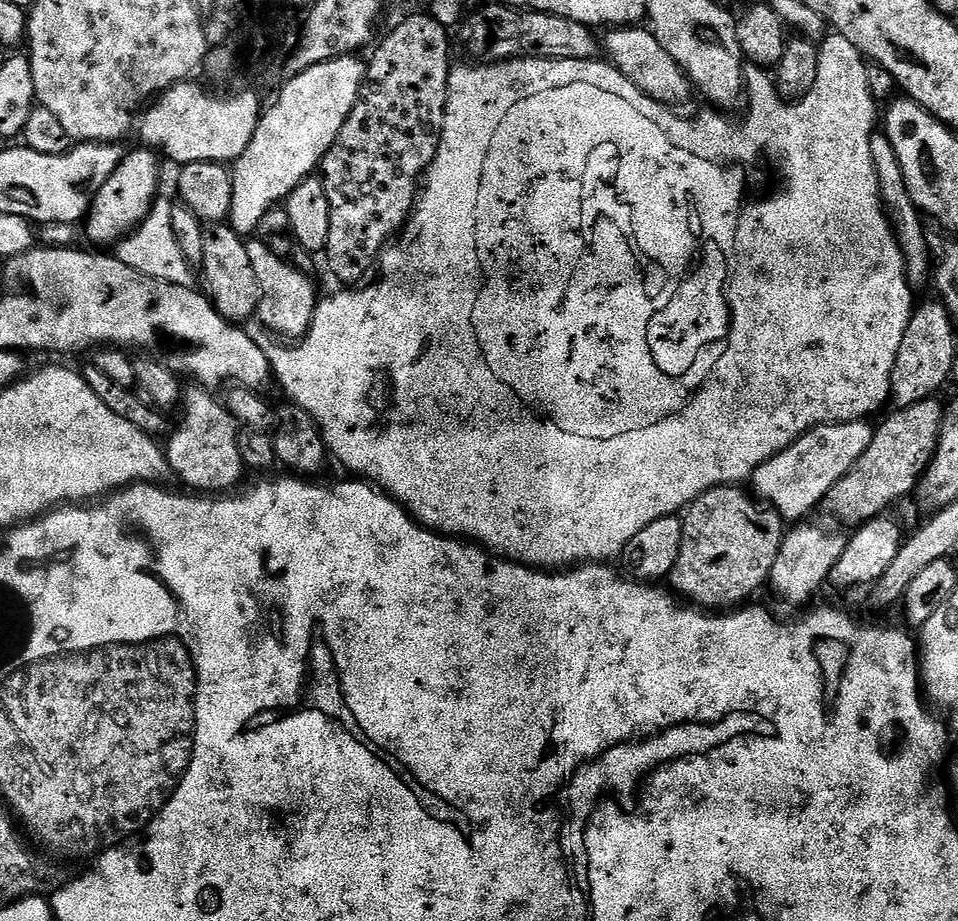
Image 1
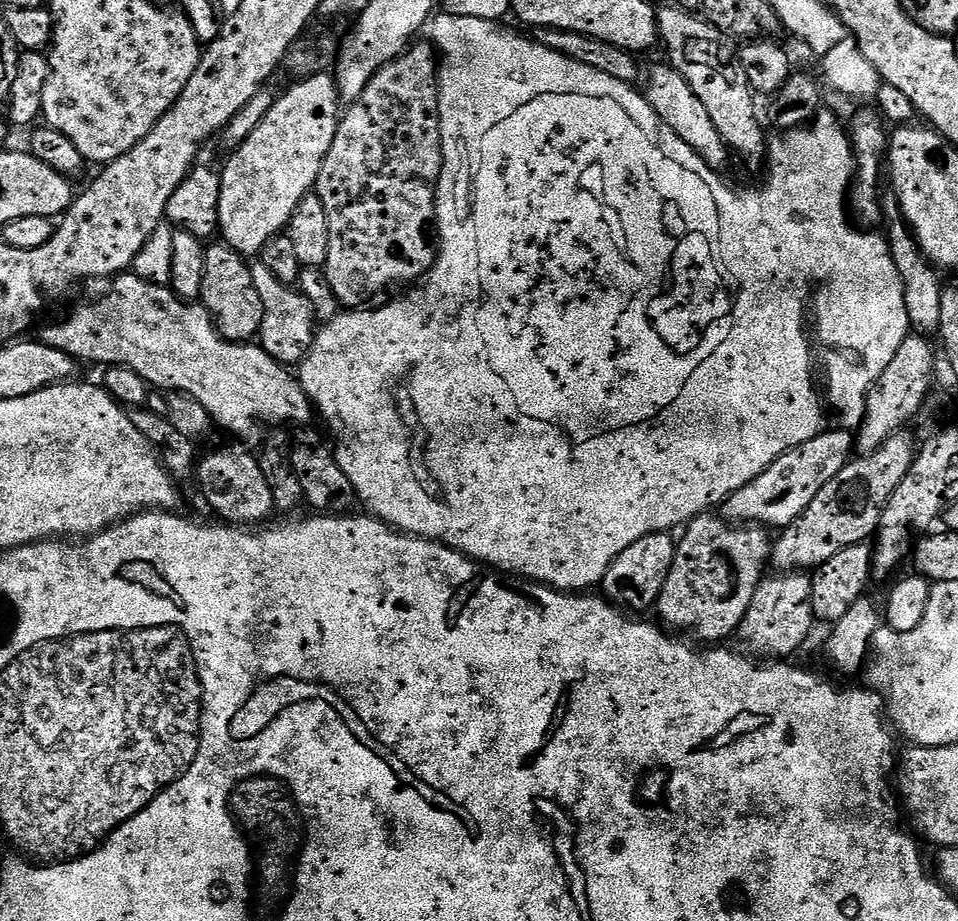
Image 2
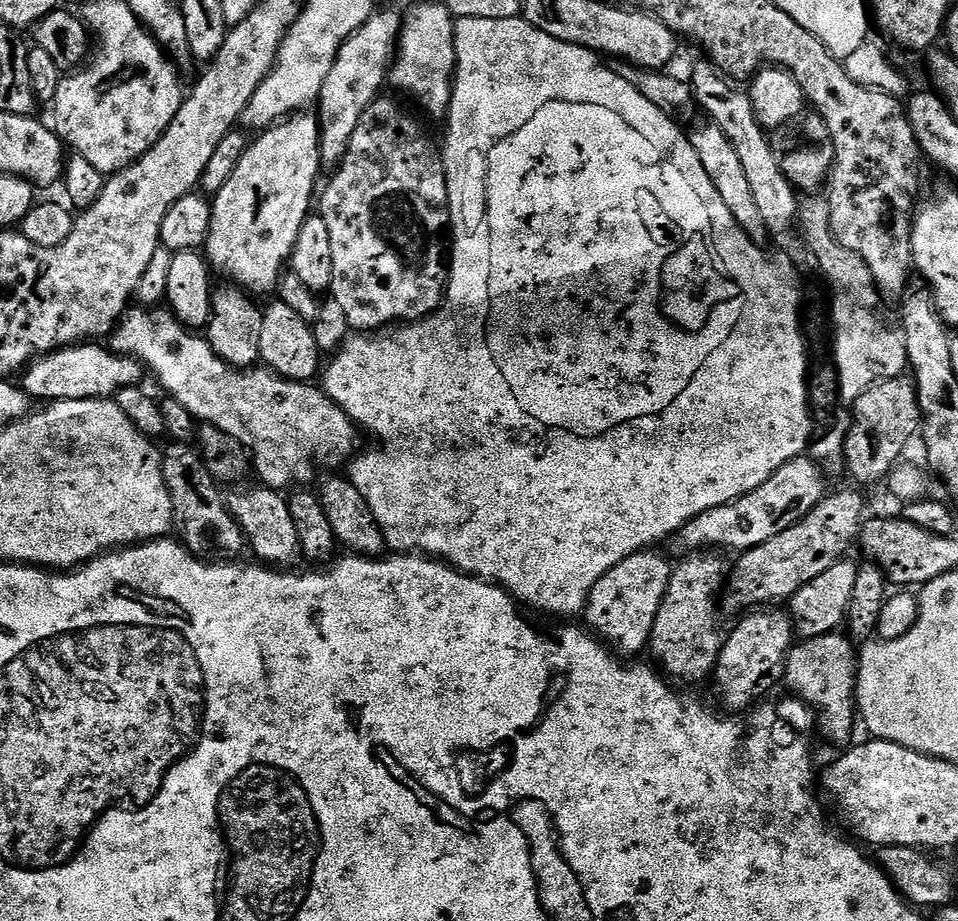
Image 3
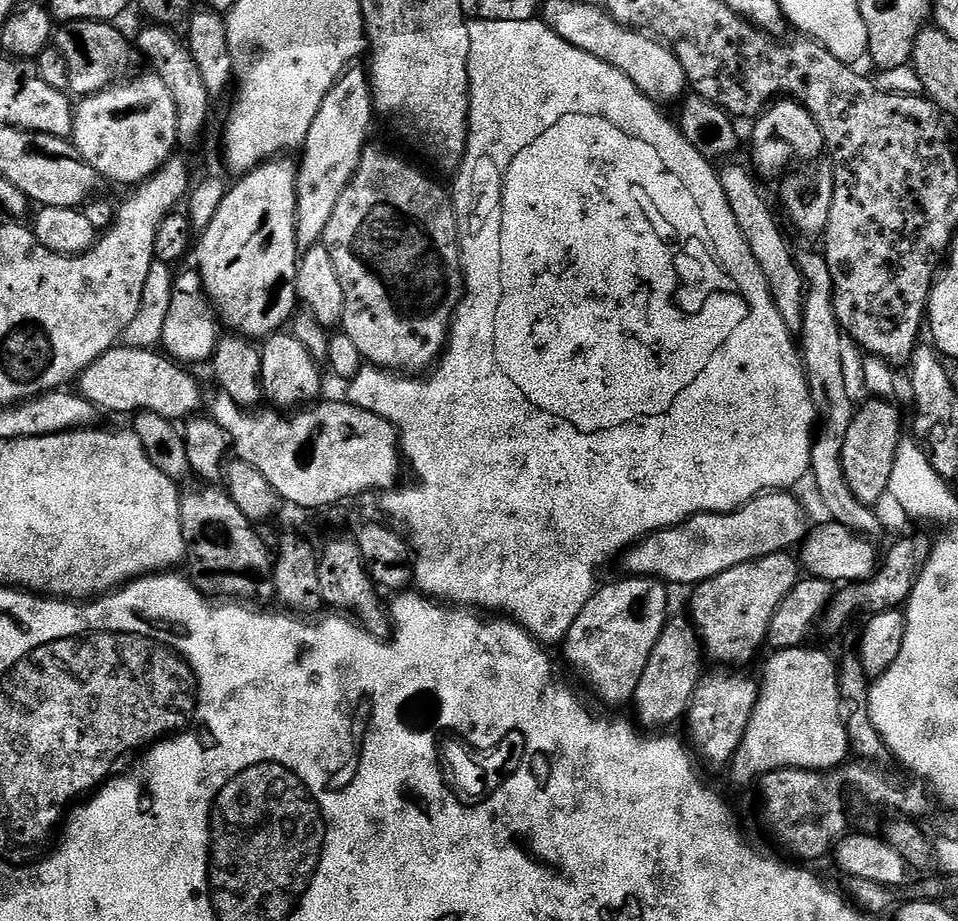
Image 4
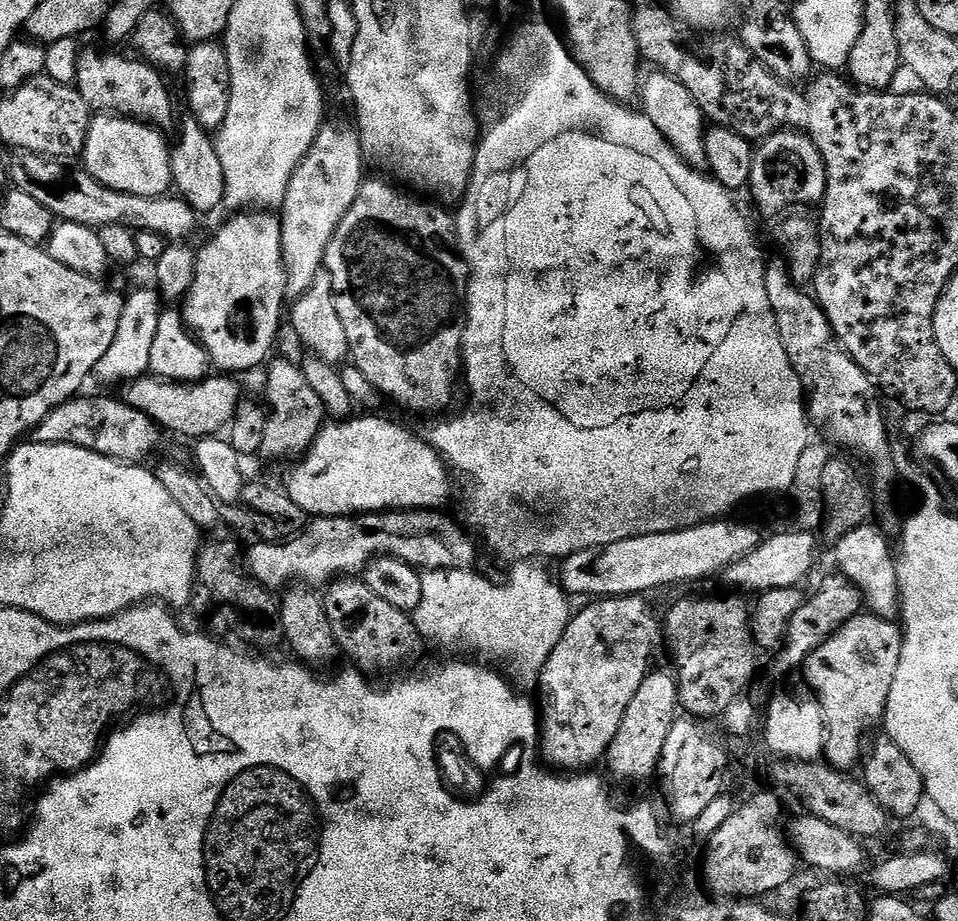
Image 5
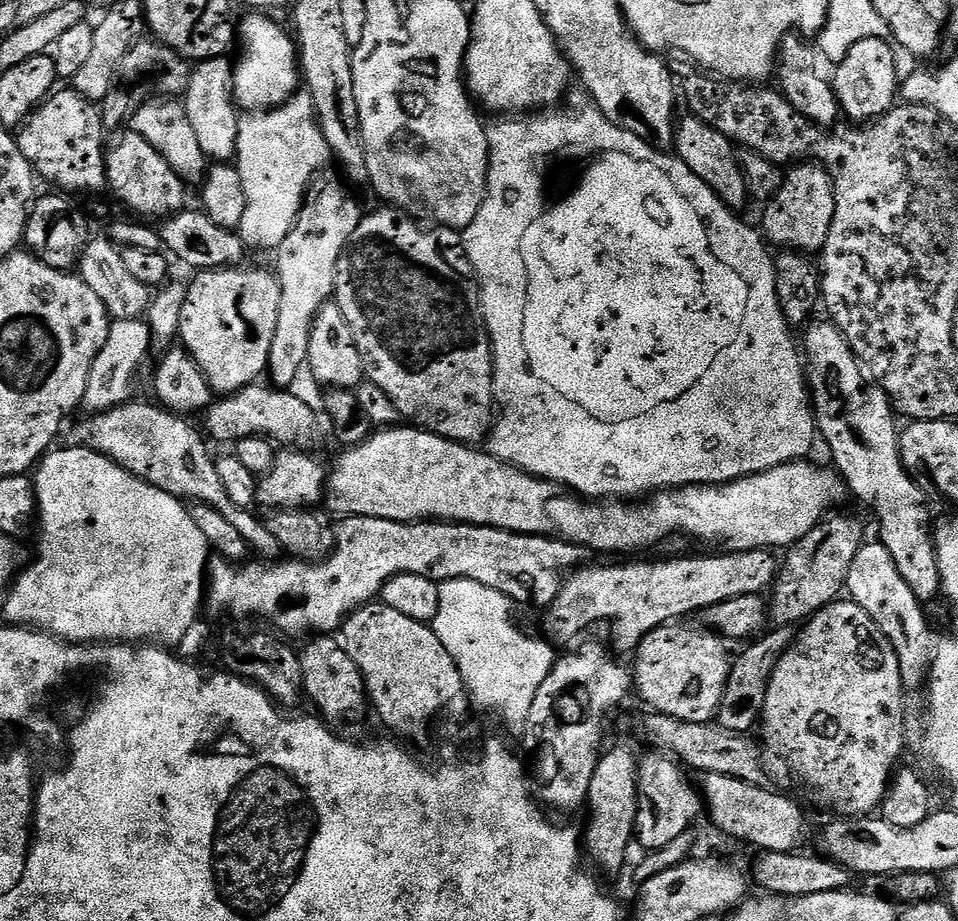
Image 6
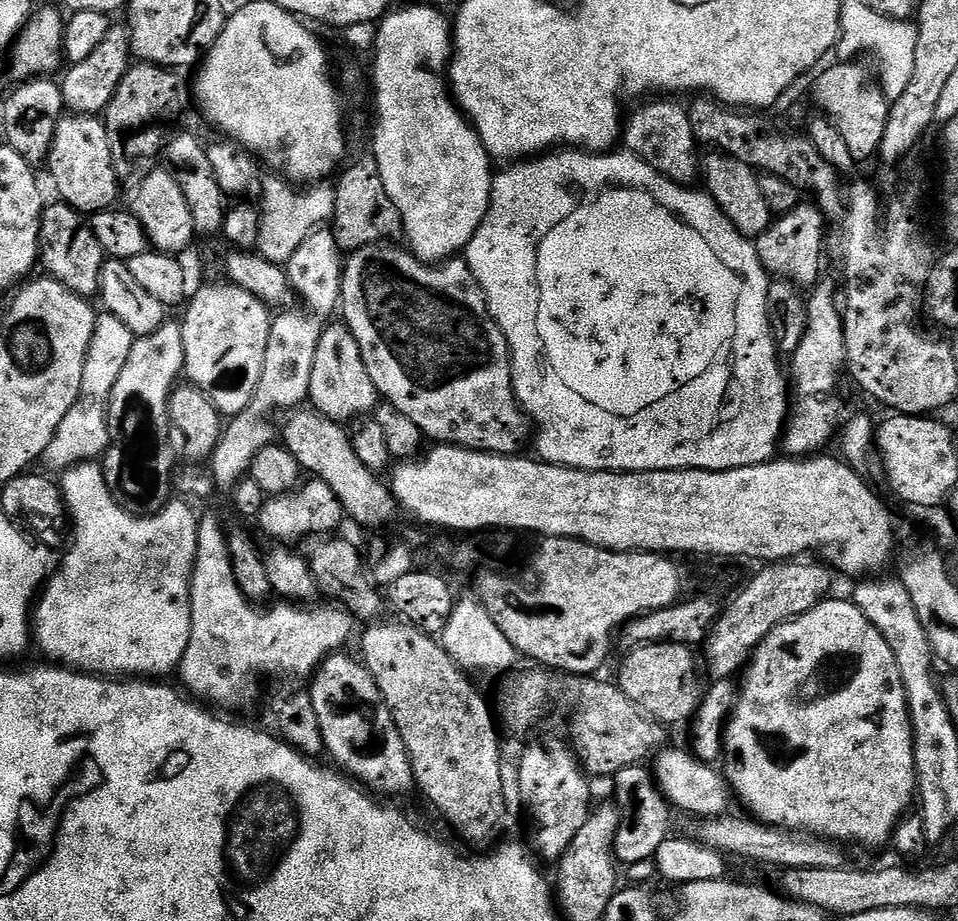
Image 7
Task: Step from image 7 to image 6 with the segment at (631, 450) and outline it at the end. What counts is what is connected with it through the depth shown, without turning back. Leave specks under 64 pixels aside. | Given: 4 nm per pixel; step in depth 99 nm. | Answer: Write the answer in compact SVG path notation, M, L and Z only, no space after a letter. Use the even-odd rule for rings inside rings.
M568 108L565 112L556 111L560 110L548 110L543 114L524 114L519 118L500 118L497 119L500 121L496 125L488 128L488 189L484 191L484 201L474 222L470 222L470 226L462 232L464 249L480 289L478 308L482 313L484 329L487 330L492 343L492 390L496 411L490 433L492 455L502 462L529 472L531 476L553 480L585 498L644 498L661 490L687 488L697 484L728 484L732 480L741 480L744 476L753 476L756 472L765 472L783 464L790 464L793 460L805 459L809 455L807 452L812 448L812 439L817 439L818 436L816 417L810 407L810 393L806 383L806 372L802 367L802 356L798 351L797 341L796 344L792 341L792 332L784 320L780 300L776 296L774 256L773 253L768 253L770 248L763 235L757 229L755 232L746 221L739 220L736 217L739 215L723 204L714 194L714 190L710 190L710 186L706 186L706 182L702 182L702 178L698 178L698 174L691 172L675 155L667 156L664 153L667 151L638 138L633 132L627 132L625 128L614 126L595 110L575 112L574 109ZM703 392L712 402L720 397L720 416L715 416L716 408L708 400L702 401L699 408L693 408L691 404L695 402L696 396L702 395Z

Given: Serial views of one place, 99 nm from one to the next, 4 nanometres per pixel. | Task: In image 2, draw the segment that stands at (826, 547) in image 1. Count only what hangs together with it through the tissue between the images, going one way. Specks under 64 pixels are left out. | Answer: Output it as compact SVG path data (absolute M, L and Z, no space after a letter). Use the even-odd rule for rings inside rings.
M803 572L768 574L760 581L746 618L742 618L738 636L753 648L751 651L757 657L768 662L784 662L807 642L812 624L816 623L812 605L812 576Z

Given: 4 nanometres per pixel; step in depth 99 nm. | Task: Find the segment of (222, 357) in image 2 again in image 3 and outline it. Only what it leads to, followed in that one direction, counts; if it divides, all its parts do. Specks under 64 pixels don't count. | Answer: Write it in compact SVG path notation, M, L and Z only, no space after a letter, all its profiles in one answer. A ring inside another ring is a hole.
M133 307L120 317L120 323L110 333L111 340L112 351L131 356L142 363L149 373L152 371L157 382L165 388L164 392L180 402L197 421L218 426L226 430L226 434L238 438L238 442L242 442L248 451L255 475L260 475L257 476L259 483L268 488L287 489L291 480L315 481L319 464L328 468L324 470L343 469L357 451L357 424L327 396L323 387L302 380L287 380L263 366L243 370L230 367L225 360L218 358L218 354L214 354L203 335L185 328L167 307Z

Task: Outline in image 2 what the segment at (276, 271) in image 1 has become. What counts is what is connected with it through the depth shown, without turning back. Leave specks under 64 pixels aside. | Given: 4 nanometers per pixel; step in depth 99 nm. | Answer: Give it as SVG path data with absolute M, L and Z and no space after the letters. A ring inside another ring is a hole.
M251 265L254 286L258 286L258 294L262 294L262 326L258 343L270 354L270 358L279 360L285 366L299 366L308 357L312 343L316 340L318 323L315 310L303 293L290 285L284 285L271 272L269 265Z

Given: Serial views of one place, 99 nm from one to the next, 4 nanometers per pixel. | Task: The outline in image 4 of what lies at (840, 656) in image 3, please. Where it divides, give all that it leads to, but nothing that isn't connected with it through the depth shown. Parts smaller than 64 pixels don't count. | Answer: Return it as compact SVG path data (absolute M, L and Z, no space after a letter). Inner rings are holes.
M812 647L783 648L770 654L772 656L760 677L758 702L751 711L746 734L728 768L736 787L753 787L761 776L775 769L800 768L829 772L849 759L851 744L840 700L839 665L834 656L832 658L828 653Z

